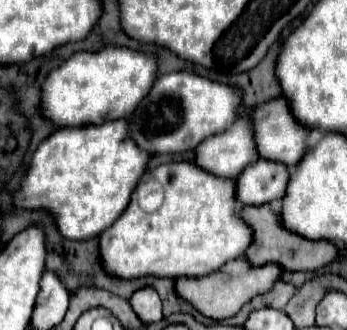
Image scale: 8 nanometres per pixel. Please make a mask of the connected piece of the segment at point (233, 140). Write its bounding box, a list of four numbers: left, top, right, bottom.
[194,116,256,178]

